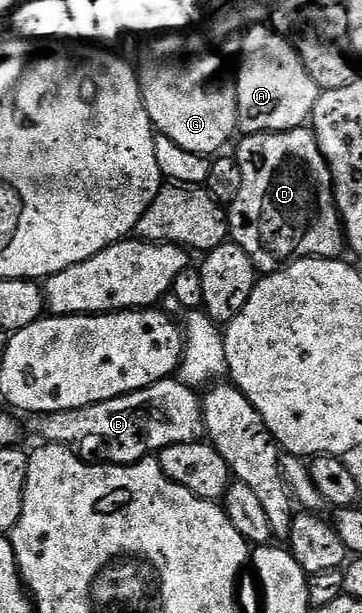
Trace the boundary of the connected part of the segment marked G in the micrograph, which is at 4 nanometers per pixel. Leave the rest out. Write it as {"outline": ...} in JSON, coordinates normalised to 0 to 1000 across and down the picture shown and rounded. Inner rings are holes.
{"outline":[[[464,54],[395,75],[381,95],[387,150],[409,196],[439,219],[530,251],[586,256],[655,219],[652,158],[644,144],[608,131],[610,91],[566,65],[541,60],[525,69],[508,60]]]}

